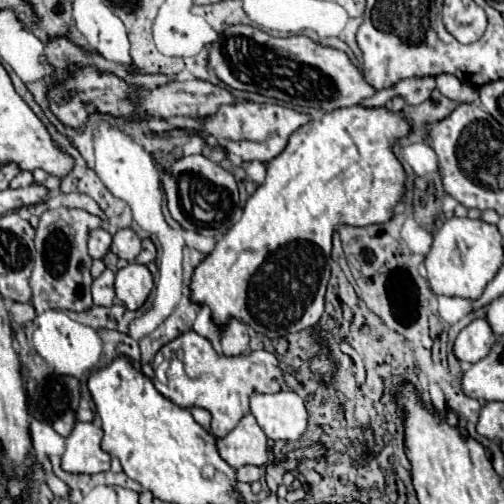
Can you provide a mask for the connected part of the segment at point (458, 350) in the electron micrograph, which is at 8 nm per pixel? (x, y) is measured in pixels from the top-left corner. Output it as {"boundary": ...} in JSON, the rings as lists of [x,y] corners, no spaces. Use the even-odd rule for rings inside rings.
{"boundary":[[[476,318],[458,334],[454,342],[454,354],[460,362],[478,362],[488,356],[494,342],[496,336],[494,332],[490,332],[488,320]]]}

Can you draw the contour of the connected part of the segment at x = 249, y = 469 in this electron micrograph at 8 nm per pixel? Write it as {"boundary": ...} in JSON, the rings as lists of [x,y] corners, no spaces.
{"boundary":[[[246,466],[246,468],[238,468],[238,480],[240,482],[254,482],[260,480],[264,474],[264,470],[260,466]]]}

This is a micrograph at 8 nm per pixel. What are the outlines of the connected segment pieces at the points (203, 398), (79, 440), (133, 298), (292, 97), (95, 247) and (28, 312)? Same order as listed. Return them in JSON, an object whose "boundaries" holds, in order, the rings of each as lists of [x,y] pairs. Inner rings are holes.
{"boundaries":[[[[194,330],[184,332],[176,340],[168,342],[156,354],[152,366],[160,366],[162,362],[170,364],[170,380],[166,384],[152,380],[156,390],[170,398],[174,404],[182,408],[200,406],[212,414],[212,434],[216,438],[226,436],[236,424],[250,412],[250,396],[252,392],[274,394],[286,388],[280,364],[274,354],[266,350],[256,350],[240,356],[222,356],[218,354],[210,340],[196,334]]],[[[78,422],[66,438],[62,468],[74,474],[96,474],[110,470],[110,454],[100,448],[102,428],[94,422]]],[[[130,262],[126,268],[116,272],[116,296],[130,310],[138,310],[152,292],[152,288],[152,274],[144,264]]],[[[246,24],[224,30],[222,36],[212,44],[208,62],[216,76],[234,90],[260,92],[262,96],[324,112],[360,104],[364,98],[370,98],[376,92],[364,80],[362,72],[352,64],[346,52],[322,46],[308,36],[274,38]]],[[[102,228],[92,230],[90,240],[88,240],[88,252],[94,260],[104,260],[104,256],[110,250],[110,244],[112,244],[112,236],[106,230],[102,230]]],[[[14,302],[12,308],[10,308],[10,314],[12,314],[12,320],[14,324],[18,326],[24,326],[26,322],[32,322],[36,318],[36,312],[34,312],[34,306],[28,302],[28,304],[18,304]]]]}

